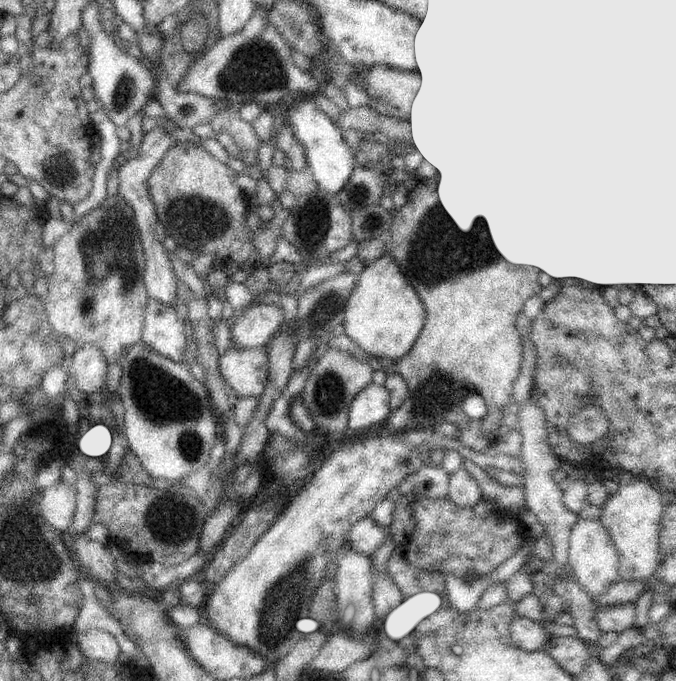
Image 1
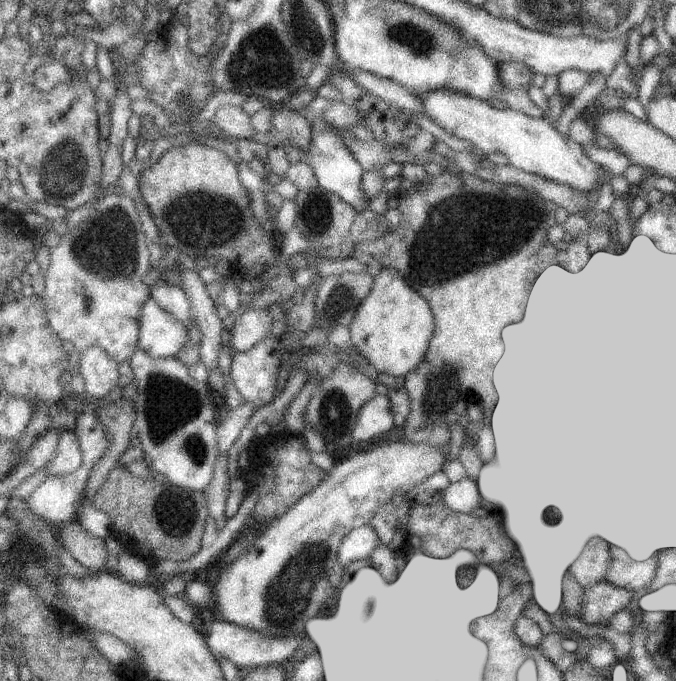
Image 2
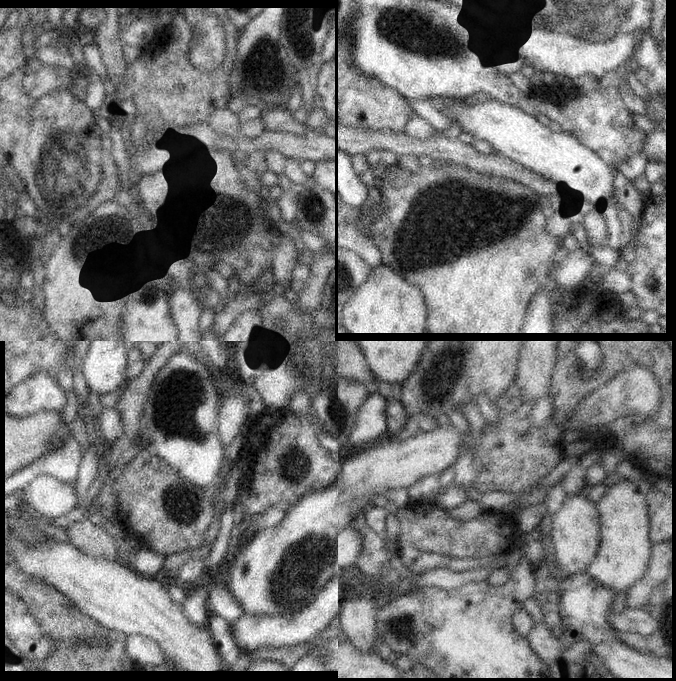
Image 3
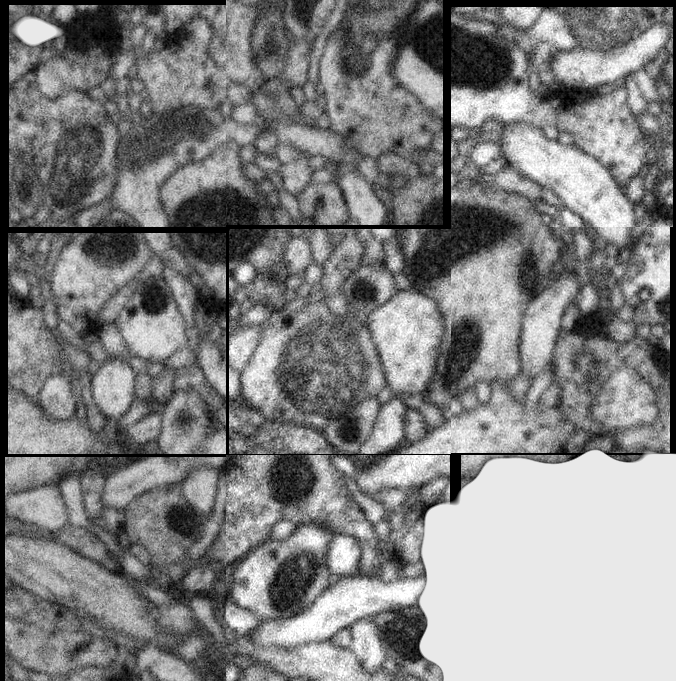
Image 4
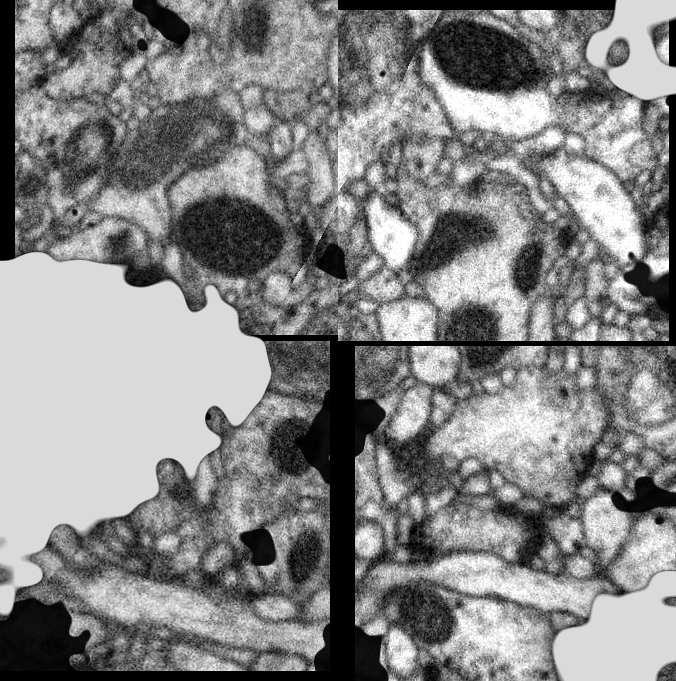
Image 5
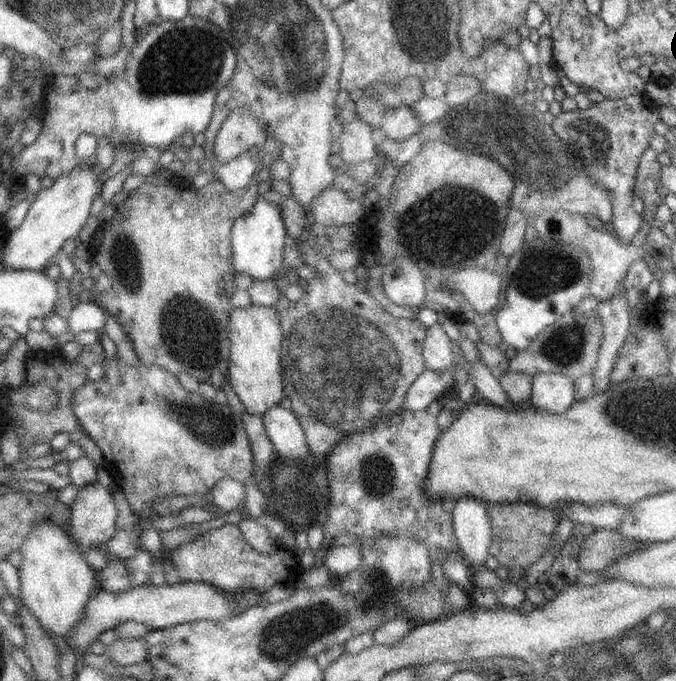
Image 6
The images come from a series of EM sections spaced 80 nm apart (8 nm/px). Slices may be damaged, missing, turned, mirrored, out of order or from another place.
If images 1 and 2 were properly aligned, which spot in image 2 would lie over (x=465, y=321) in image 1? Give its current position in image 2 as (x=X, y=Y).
(x=468, y=327)

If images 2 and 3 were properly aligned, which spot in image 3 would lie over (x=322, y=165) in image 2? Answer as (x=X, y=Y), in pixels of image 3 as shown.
(x=314, y=168)

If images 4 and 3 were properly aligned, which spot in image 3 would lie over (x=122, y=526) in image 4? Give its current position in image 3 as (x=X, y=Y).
(x=124, y=515)

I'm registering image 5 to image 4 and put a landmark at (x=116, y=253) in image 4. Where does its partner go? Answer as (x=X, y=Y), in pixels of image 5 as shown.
(x=116, y=250)

